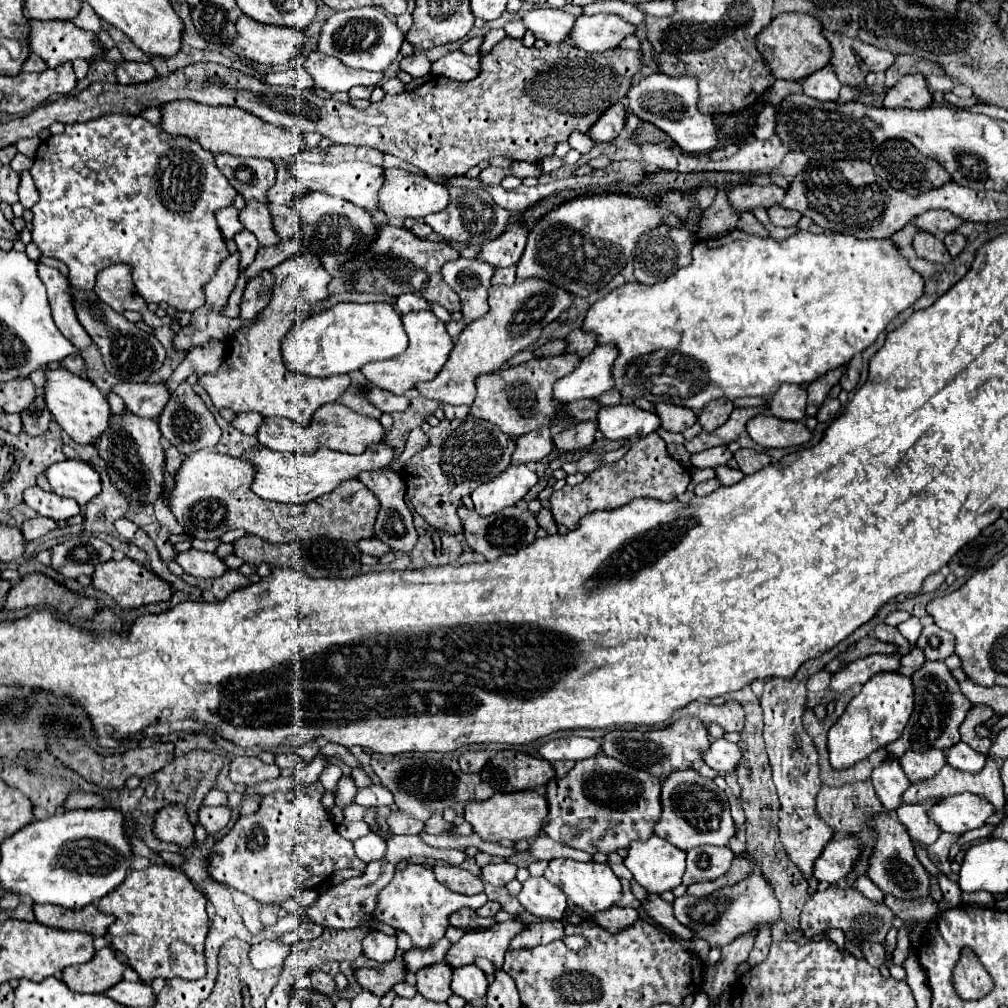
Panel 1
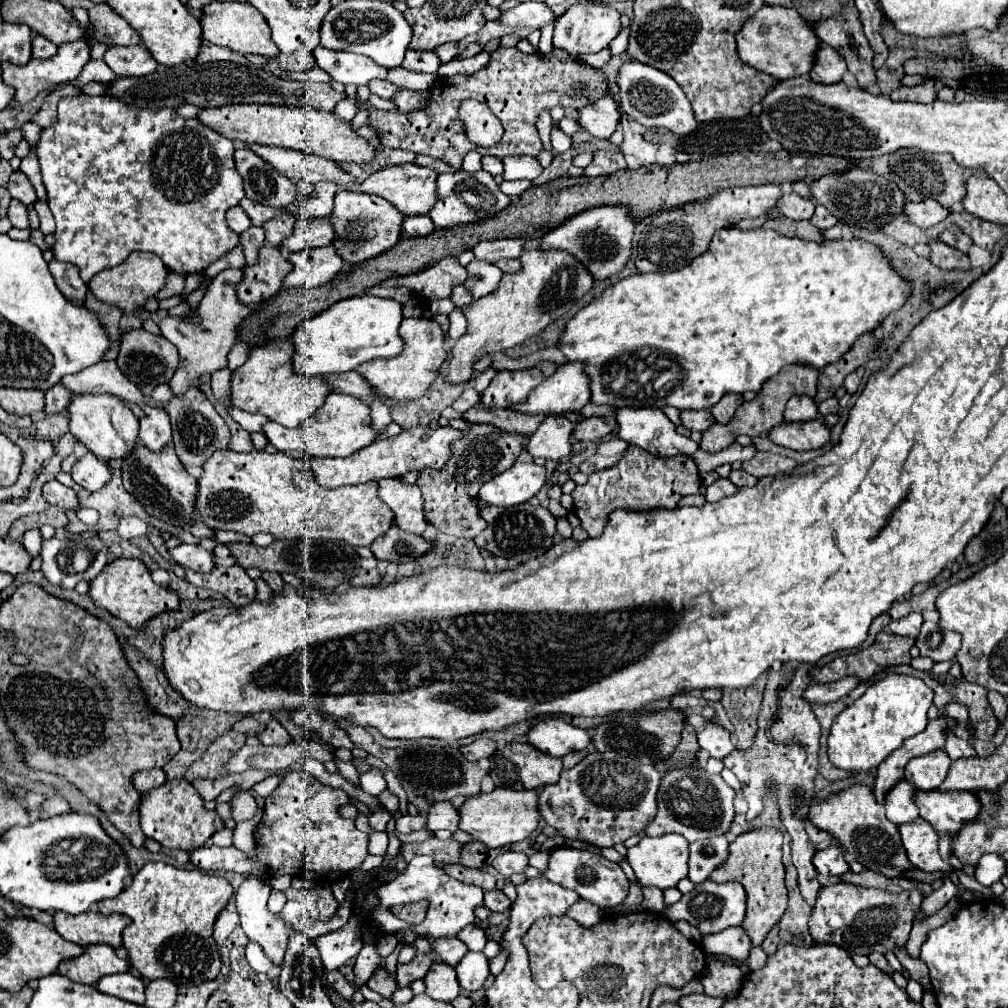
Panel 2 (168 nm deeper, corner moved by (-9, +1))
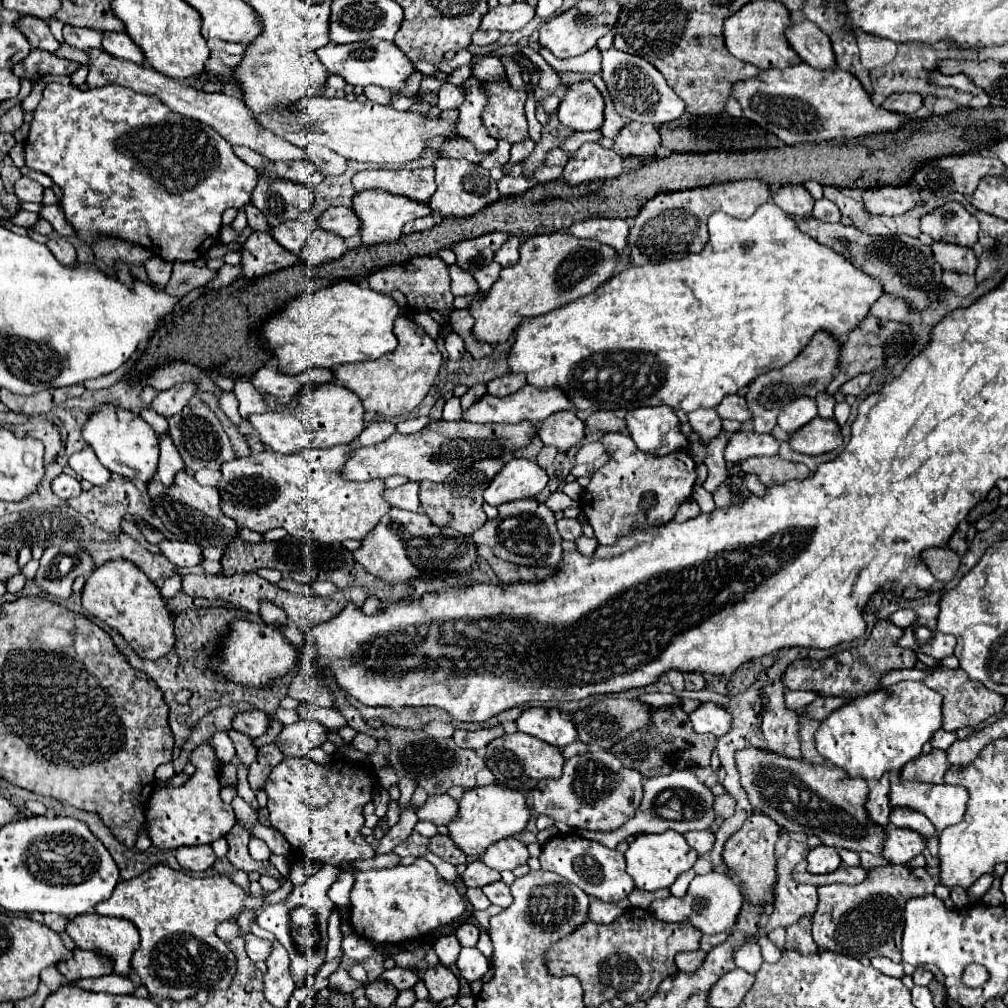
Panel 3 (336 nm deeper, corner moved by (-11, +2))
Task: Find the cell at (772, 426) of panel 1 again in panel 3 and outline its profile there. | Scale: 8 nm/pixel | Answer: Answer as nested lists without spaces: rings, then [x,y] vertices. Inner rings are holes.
[[[817,416],[811,424],[795,432],[789,444],[795,452],[817,456],[817,454],[825,454],[839,448],[843,444],[843,434],[841,434],[839,424],[833,418],[825,420]]]

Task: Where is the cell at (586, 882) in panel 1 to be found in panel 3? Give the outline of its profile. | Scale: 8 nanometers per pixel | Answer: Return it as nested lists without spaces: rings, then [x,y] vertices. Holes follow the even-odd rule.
[[[557,834],[547,840],[539,860],[543,870],[561,874],[563,878],[577,884],[591,898],[599,898],[603,902],[619,902],[627,898],[635,888],[631,876],[625,872],[625,858],[619,850],[611,850],[595,840],[587,840],[577,834]]]

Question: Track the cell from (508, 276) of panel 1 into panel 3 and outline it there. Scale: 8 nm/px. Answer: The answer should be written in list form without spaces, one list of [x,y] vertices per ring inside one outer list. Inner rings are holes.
[[[509,236],[509,240],[495,252],[495,262],[501,266],[513,266],[519,260],[519,238]]]

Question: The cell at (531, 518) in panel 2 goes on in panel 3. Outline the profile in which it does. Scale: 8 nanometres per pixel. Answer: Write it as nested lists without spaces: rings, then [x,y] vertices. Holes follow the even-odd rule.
[[[515,500],[515,502],[501,504],[497,510],[499,510],[499,516],[493,520],[487,520],[473,534],[475,544],[491,546],[497,558],[517,564],[517,566],[537,566],[537,568],[551,566],[551,568],[555,568],[559,564],[559,560],[563,558],[563,548],[561,548],[563,538],[557,532],[553,512],[543,502]]]

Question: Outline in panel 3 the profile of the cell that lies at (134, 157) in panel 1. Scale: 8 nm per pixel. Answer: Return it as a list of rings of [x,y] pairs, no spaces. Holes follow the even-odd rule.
[[[55,82],[47,84],[25,140],[25,162],[61,186],[65,216],[85,244],[91,244],[97,236],[115,236],[137,244],[137,234],[145,234],[151,240],[147,248],[169,262],[197,260],[215,246],[221,214],[227,208],[245,206],[259,180],[257,170],[237,158],[231,144],[211,126],[169,110],[155,96],[137,94],[125,86],[81,90]]]

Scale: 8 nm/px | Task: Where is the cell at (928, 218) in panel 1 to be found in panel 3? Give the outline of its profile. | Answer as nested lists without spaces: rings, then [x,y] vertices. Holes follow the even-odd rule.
[[[883,186],[883,188],[869,188],[863,192],[863,206],[867,212],[885,214],[885,216],[899,216],[913,208],[919,200],[913,200],[907,186]]]

